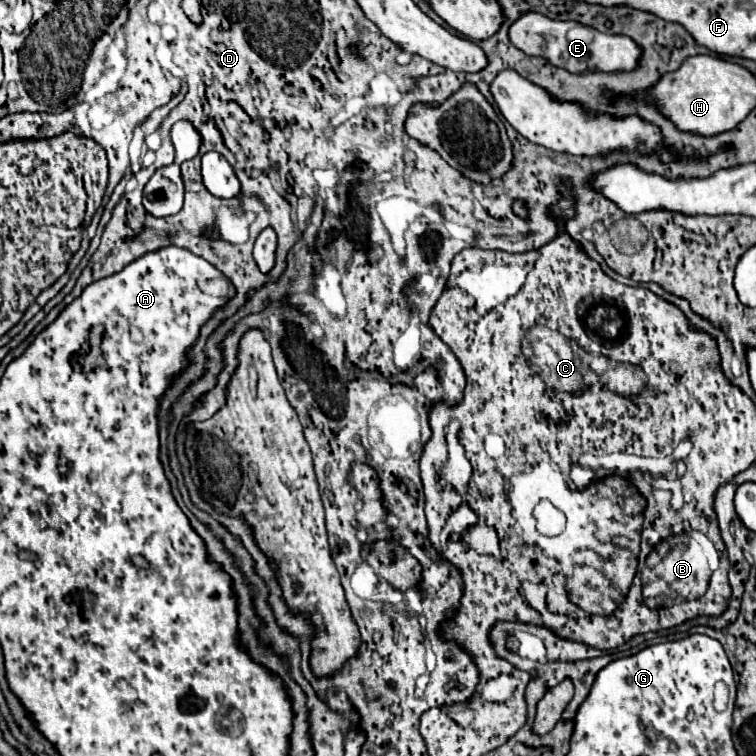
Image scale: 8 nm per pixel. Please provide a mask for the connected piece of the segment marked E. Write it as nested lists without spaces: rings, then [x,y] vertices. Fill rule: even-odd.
[[[526,13],[510,27],[510,41],[526,51],[526,55],[544,57],[550,65],[566,69],[570,73],[592,73],[592,71],[634,71],[642,49],[626,35],[608,35],[592,27],[582,27],[574,21],[554,21],[540,13]]]

